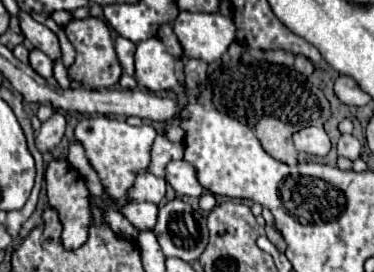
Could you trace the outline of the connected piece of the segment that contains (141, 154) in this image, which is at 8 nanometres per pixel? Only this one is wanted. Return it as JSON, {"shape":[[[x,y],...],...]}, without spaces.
{"shape":[[[105,115],[86,116],[75,126],[75,138],[85,146],[87,158],[101,178],[103,188],[123,204],[129,204],[129,192],[139,174],[149,170],[149,152],[157,132],[153,126],[129,126],[124,119]]]}

